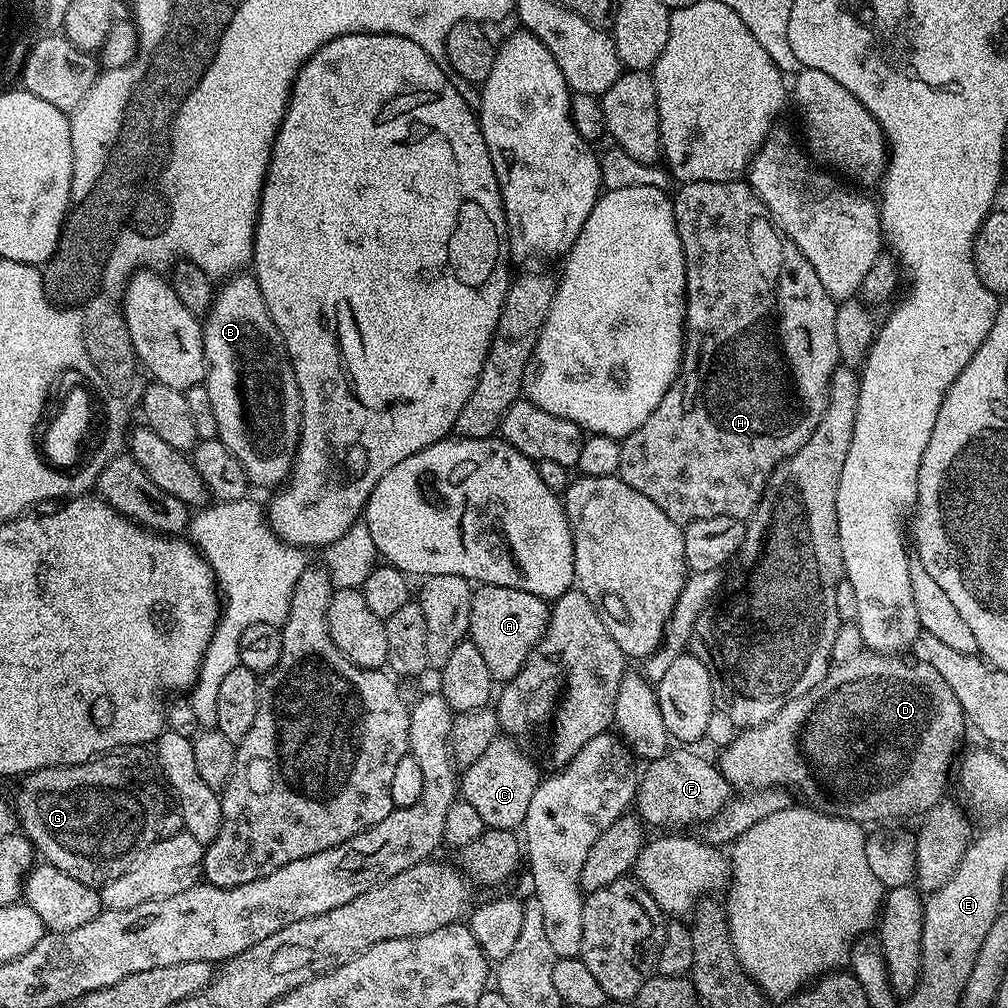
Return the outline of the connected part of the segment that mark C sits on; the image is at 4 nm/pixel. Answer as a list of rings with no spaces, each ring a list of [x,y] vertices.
[[[503,734],[497,735],[496,740],[486,746],[482,758],[463,769],[459,777],[459,795],[470,802],[474,810],[478,810],[478,815],[488,828],[516,830],[523,825],[530,798],[534,798],[534,790],[542,779],[541,773],[536,773],[537,761],[523,751],[527,752],[517,741]]]

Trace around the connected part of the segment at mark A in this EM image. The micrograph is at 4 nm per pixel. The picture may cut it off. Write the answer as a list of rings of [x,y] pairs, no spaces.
[[[481,584],[473,591],[470,610],[470,638],[478,646],[490,670],[493,681],[507,682],[522,670],[532,648],[544,637],[550,615],[549,601],[541,596],[526,594],[526,590],[514,590],[510,586]]]

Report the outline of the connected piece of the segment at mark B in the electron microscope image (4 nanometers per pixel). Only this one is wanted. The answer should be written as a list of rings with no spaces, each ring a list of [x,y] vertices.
[[[237,274],[225,279],[215,289],[212,309],[202,320],[204,330],[204,359],[206,361],[206,383],[210,402],[214,405],[214,418],[218,421],[218,438],[242,462],[249,485],[275,489],[283,485],[292,475],[292,464],[296,461],[296,447],[300,441],[300,419],[302,402],[298,382],[294,378],[288,348],[284,345],[278,326],[268,313],[262,290],[255,275]]]

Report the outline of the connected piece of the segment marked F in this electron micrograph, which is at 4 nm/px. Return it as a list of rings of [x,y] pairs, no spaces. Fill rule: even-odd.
[[[668,750],[664,756],[658,757],[647,765],[639,773],[638,783],[636,785],[636,798],[634,801],[635,811],[638,813],[639,819],[645,825],[651,824],[696,824],[713,820],[718,813],[724,809],[725,804],[730,799],[730,785],[728,779],[720,773],[719,767],[715,763],[712,764],[704,756],[692,752],[696,750],[680,750],[684,752],[674,752]]]

